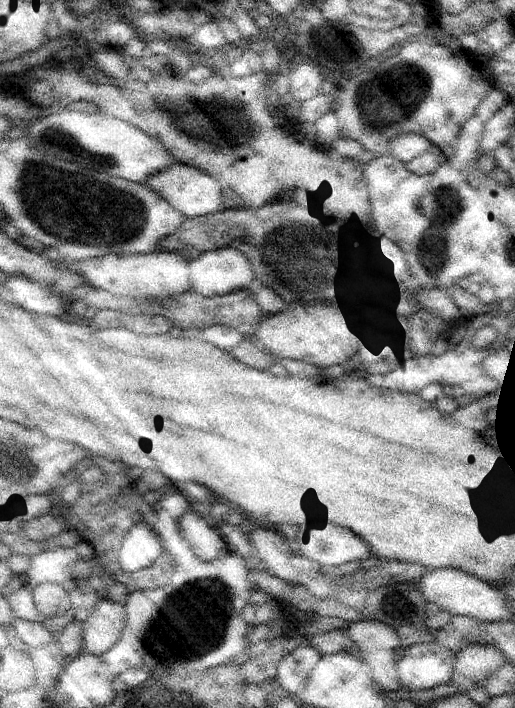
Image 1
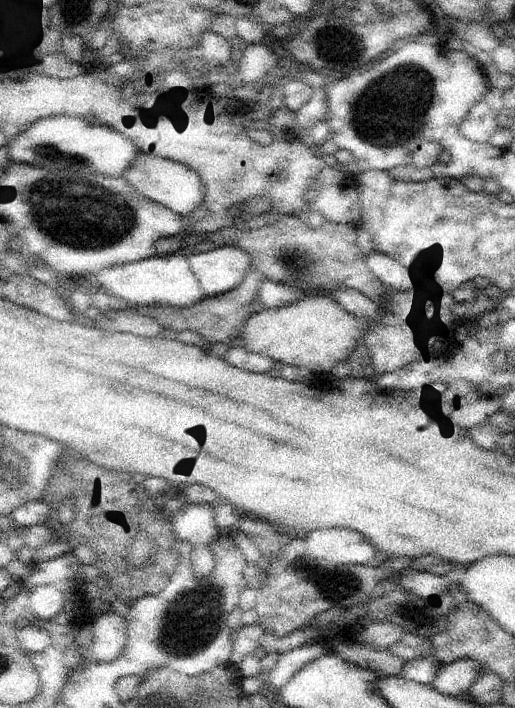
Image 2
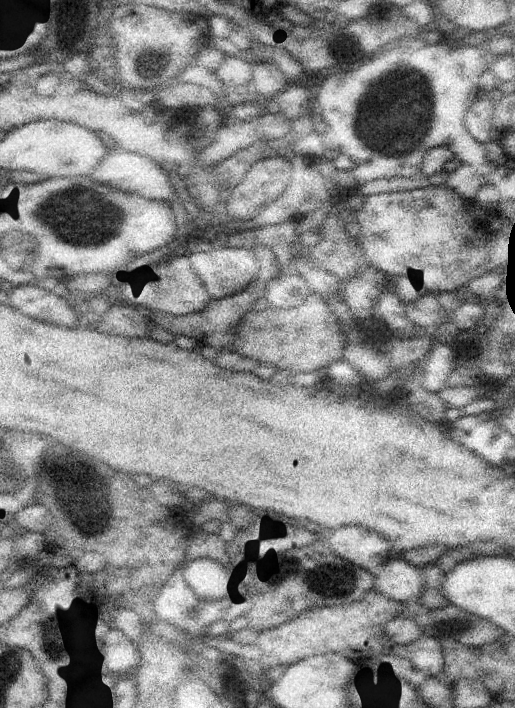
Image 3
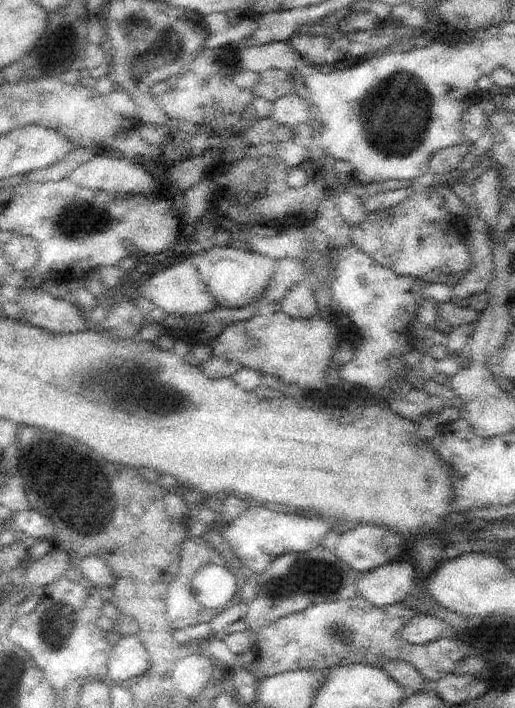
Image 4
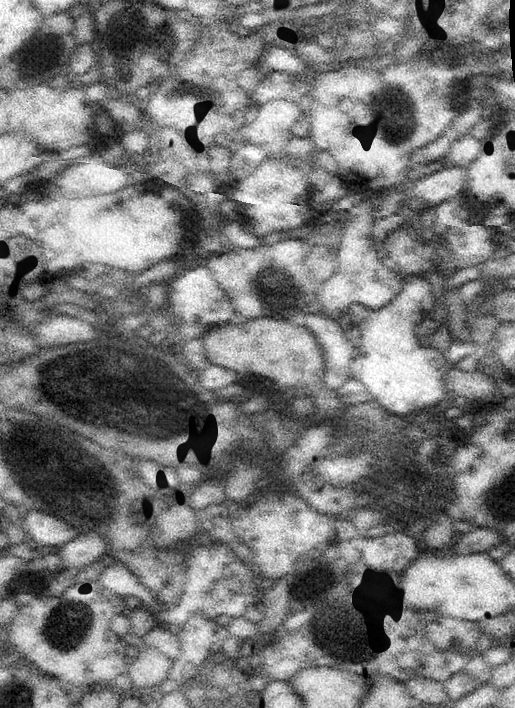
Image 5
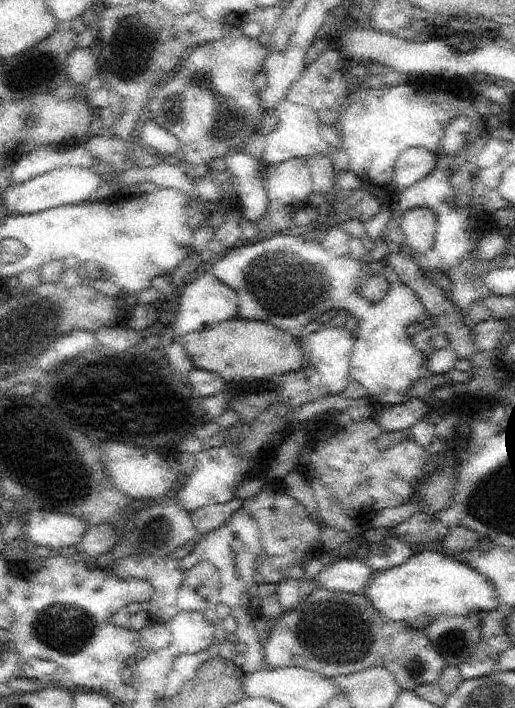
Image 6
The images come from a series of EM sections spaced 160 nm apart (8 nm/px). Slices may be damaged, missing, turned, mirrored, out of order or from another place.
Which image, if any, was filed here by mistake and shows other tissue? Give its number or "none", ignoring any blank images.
none

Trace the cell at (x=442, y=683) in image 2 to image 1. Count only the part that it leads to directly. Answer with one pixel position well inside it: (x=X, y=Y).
(x=474, y=664)

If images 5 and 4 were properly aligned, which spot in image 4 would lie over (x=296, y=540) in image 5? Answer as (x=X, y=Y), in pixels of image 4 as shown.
(x=289, y=539)

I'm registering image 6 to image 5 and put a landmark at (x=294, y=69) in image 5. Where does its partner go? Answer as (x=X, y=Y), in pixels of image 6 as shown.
(x=301, y=70)

